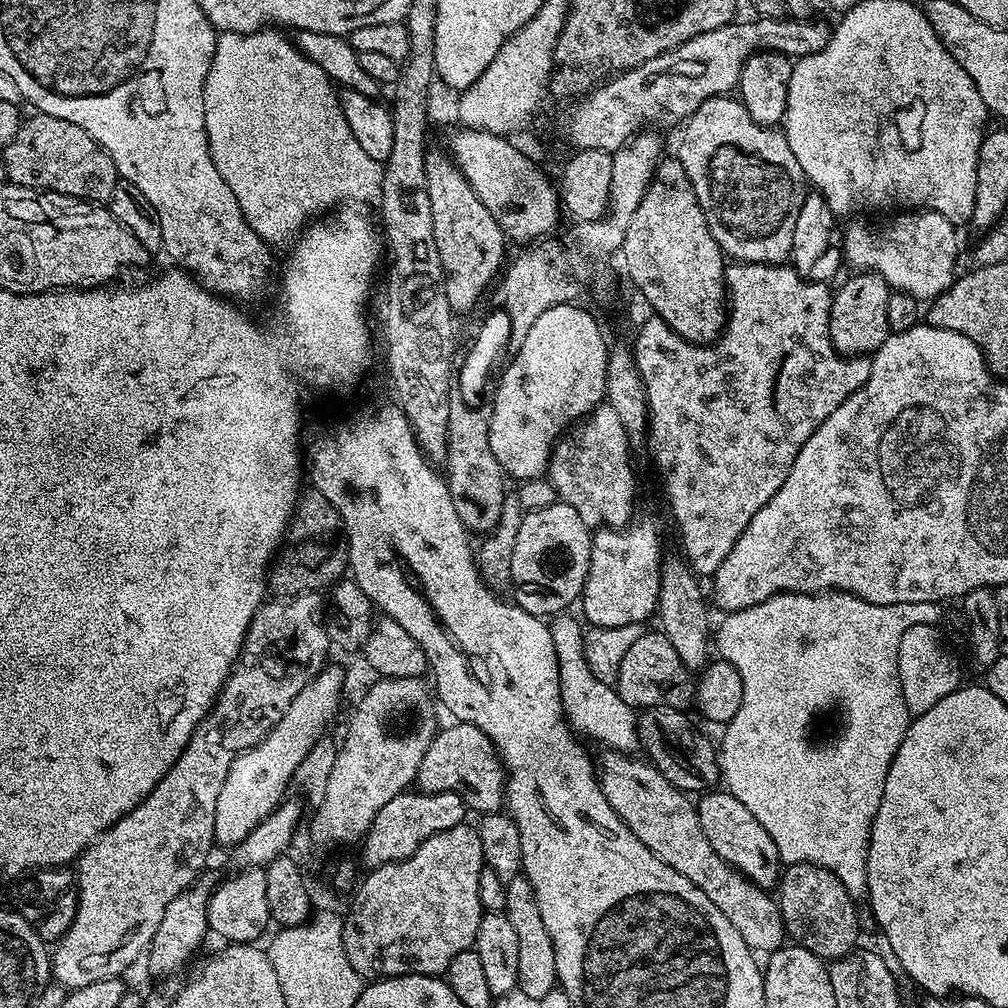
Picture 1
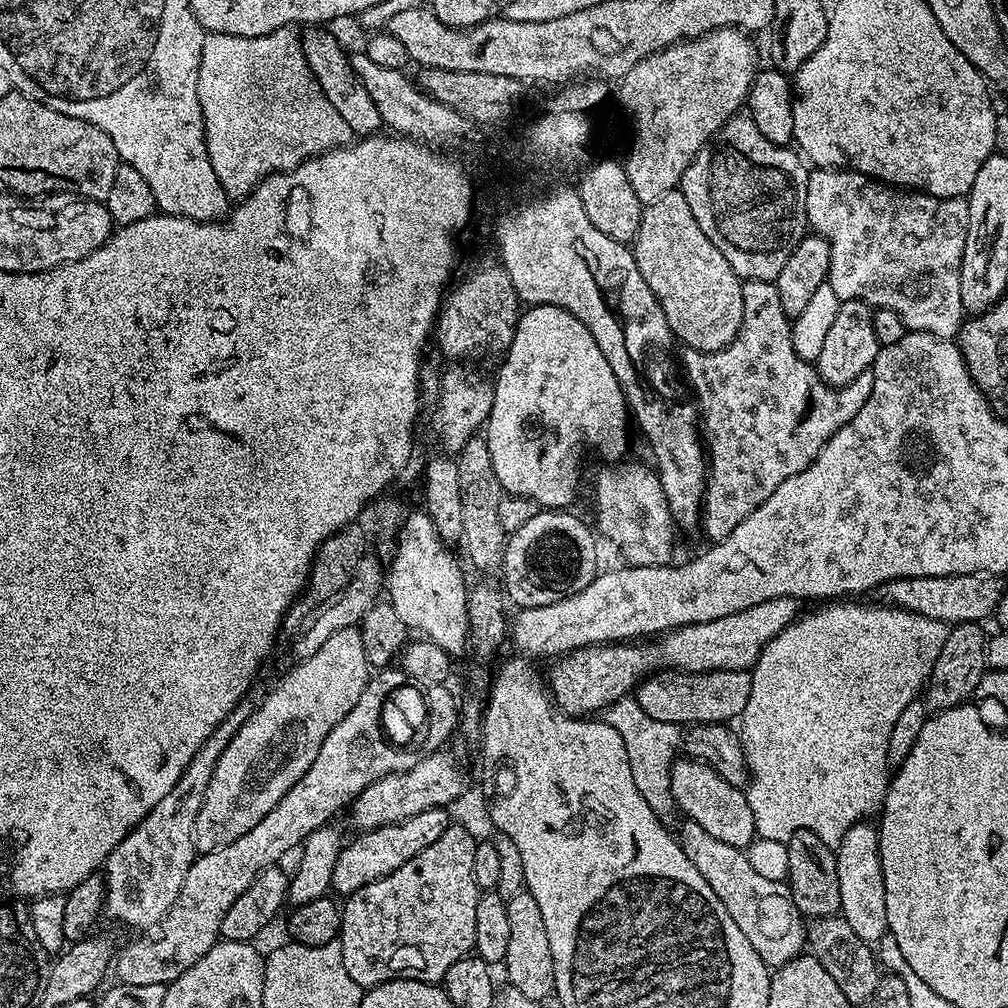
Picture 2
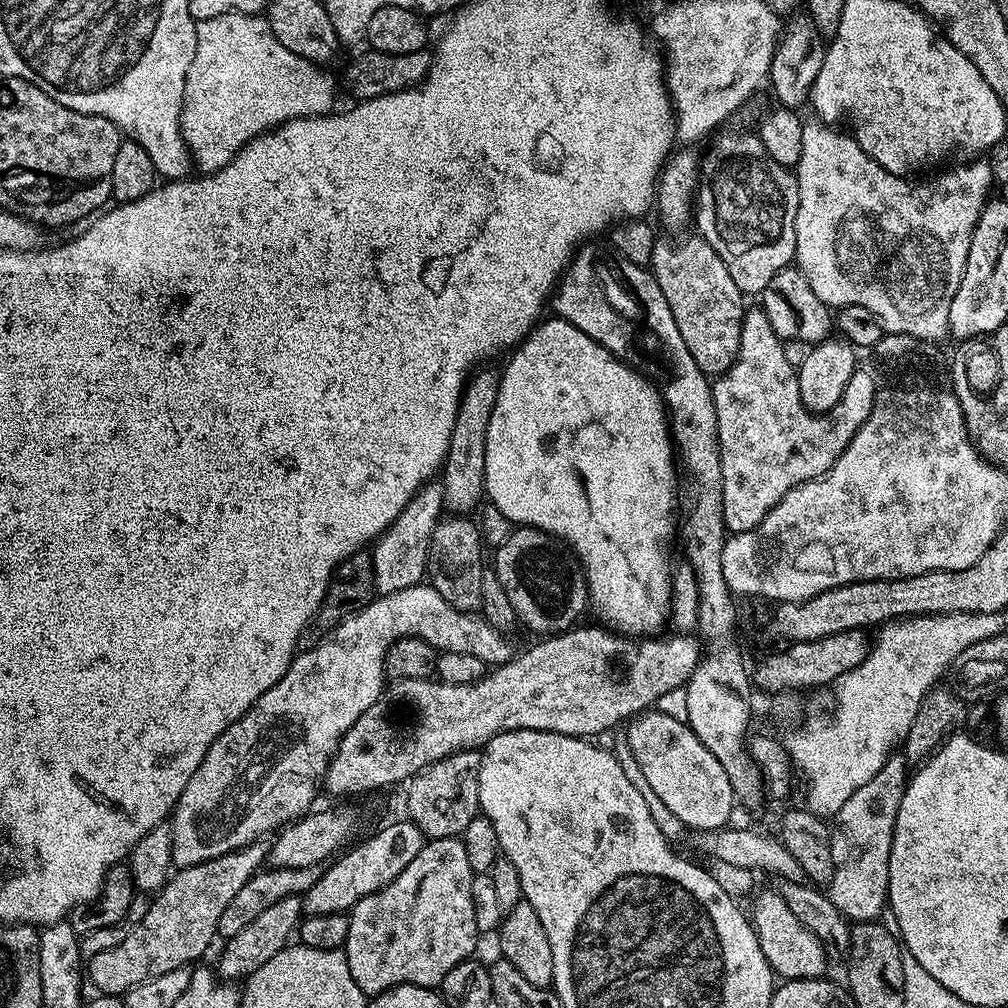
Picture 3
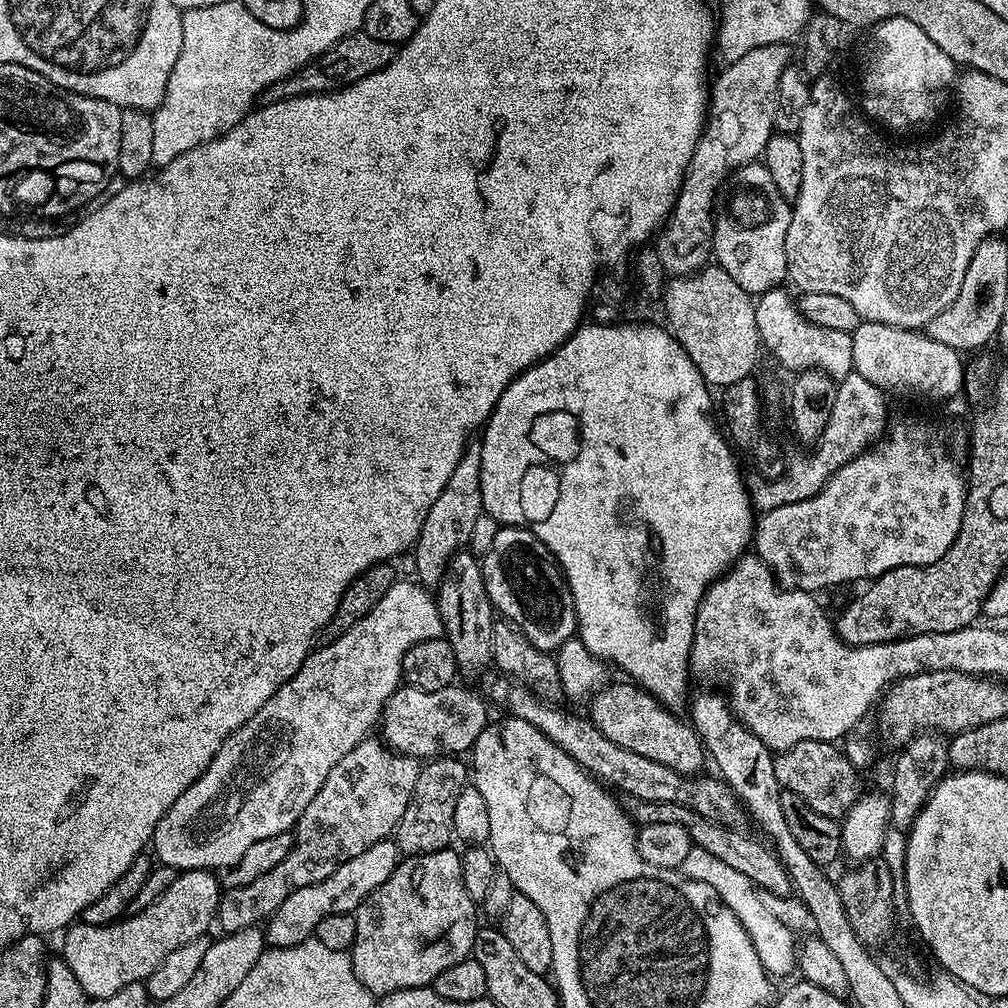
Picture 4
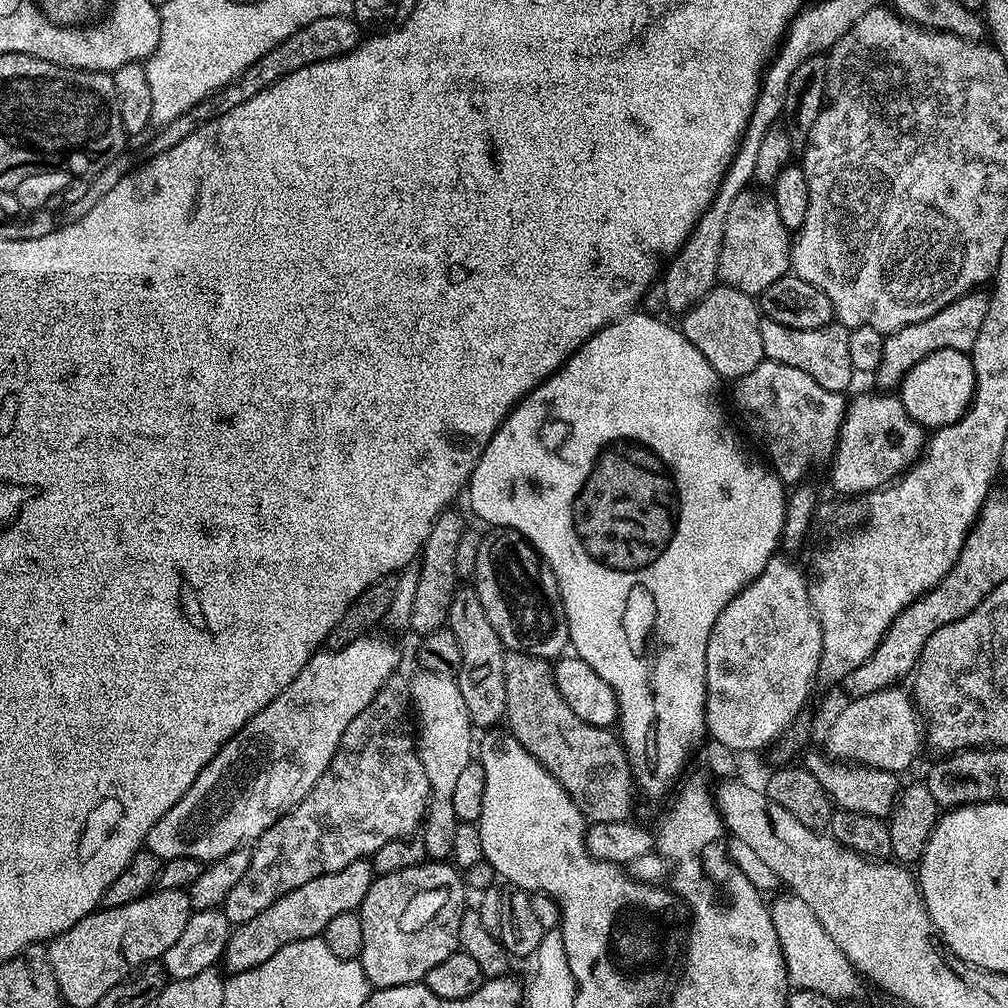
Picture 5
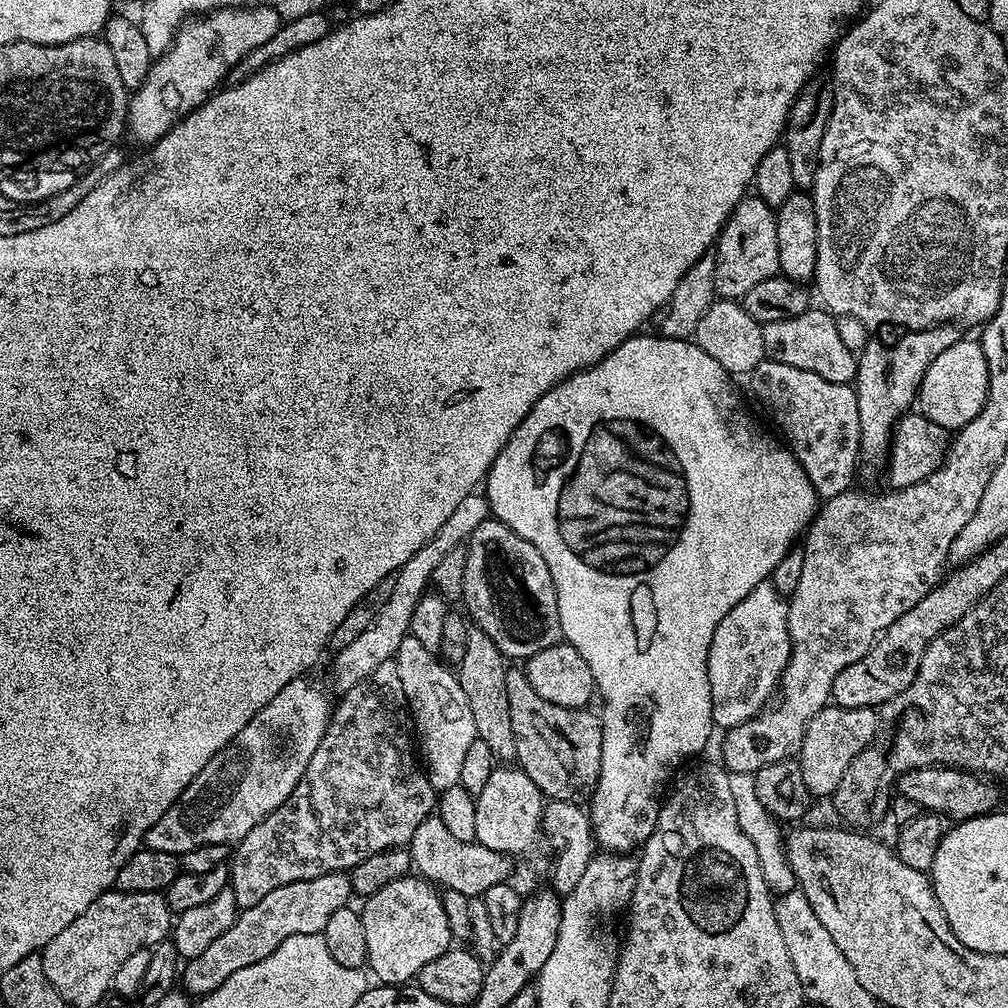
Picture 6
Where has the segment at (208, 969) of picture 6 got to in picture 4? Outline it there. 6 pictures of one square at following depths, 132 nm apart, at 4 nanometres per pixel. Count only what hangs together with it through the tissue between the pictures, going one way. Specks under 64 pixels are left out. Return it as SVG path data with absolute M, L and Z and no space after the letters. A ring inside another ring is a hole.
M389 838L374 842L370 850L358 854L358 858L350 858L350 862L342 862L330 878L322 878L322 882L314 882L314 886L302 886L278 906L274 915L266 921L266 940L271 947L289 948L298 946L313 939L316 935L318 922L322 918L330 918L330 914L355 913L356 907L368 897L371 892L378 890L390 874L394 874L397 864L402 859L400 847L395 839Z

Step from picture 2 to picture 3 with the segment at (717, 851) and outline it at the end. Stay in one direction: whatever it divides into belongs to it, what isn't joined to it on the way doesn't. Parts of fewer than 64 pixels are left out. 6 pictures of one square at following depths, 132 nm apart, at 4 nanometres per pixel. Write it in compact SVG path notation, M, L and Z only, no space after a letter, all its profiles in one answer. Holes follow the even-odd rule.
M779 891L760 892L753 898L752 904L750 919L752 928L756 931L758 946L762 946L762 954L766 954L766 962L772 967L773 973L777 977L784 980L815 980L827 973L824 971L830 967L830 961L828 955L824 953L824 944L818 942L818 938L814 938L814 934L810 934L810 930L806 930L806 926L802 926L802 922L798 922L794 910L790 910L790 906L786 906L786 902L780 897Z

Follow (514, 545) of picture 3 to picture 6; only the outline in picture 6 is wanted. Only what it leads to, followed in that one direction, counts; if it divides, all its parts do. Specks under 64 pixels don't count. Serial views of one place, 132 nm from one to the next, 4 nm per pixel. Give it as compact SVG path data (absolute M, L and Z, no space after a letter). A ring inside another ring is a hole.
M495 518L484 520L482 526L478 526L478 530L474 530L474 534L466 541L466 578L462 604L468 607L467 615L474 621L475 627L481 628L505 657L527 658L561 643L556 587L542 554L538 554L534 545Z

